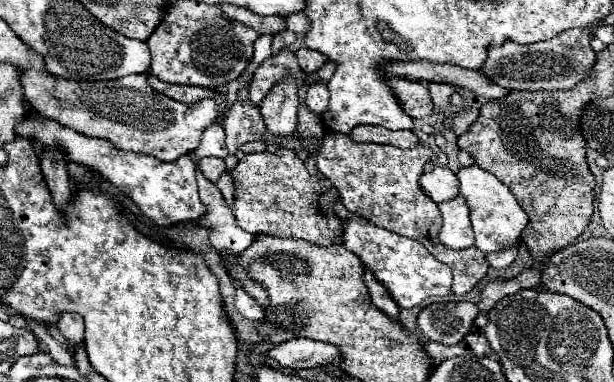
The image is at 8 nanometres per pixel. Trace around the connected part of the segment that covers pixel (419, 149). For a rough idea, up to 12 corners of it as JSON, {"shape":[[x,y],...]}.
{"shape":[[327,133],[317,169],[347,211],[421,241],[463,295],[489,265],[439,243],[439,205],[419,187],[427,145]]}

